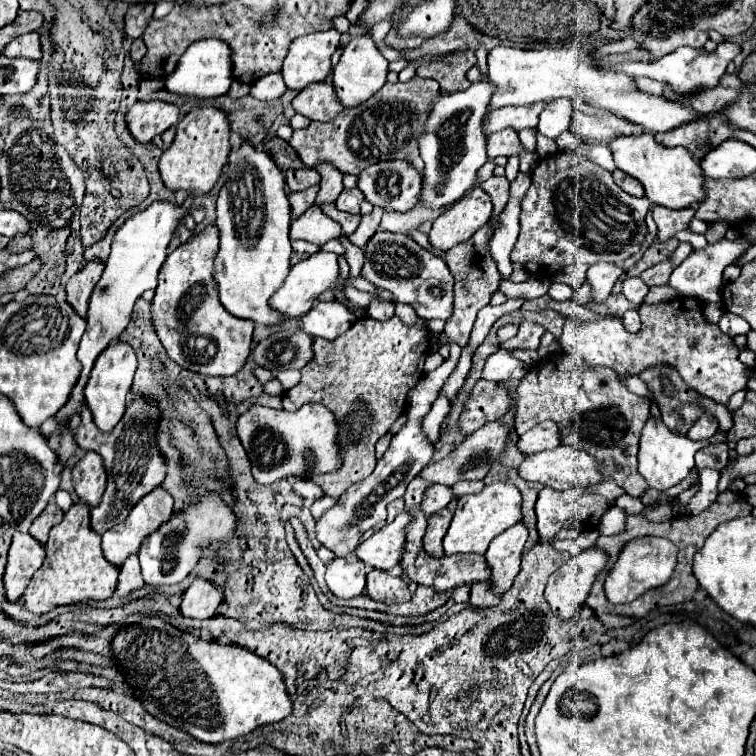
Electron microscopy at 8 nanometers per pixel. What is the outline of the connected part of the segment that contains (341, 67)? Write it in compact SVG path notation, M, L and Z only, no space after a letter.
M362 34L362 36L352 38L344 46L338 66L334 66L332 82L336 86L336 94L338 94L340 102L346 108L354 108L354 106L362 104L364 100L368 100L374 92L378 92L384 86L386 74L388 74L388 60L382 56L382 52L378 50L378 46L370 38L370 34Z

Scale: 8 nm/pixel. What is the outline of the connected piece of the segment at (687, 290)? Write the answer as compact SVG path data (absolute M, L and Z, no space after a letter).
M746 238L736 240L722 240L718 244L708 244L704 250L694 250L692 258L686 258L670 276L668 286L674 288L682 296L696 296L704 302L722 302L722 272L734 258L744 250Z

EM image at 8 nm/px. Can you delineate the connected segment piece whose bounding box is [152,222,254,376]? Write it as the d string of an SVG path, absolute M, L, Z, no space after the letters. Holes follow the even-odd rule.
M206 224L202 232L194 234L188 242L180 244L166 262L158 276L156 296L152 300L152 320L168 358L186 370L206 376L232 376L236 374L252 344L252 320L232 316L218 300L218 284L214 280L214 258L218 252L218 226ZM204 336L208 344L192 344L194 338Z

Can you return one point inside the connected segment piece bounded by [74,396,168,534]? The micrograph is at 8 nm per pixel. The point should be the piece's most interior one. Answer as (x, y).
(135, 465)

